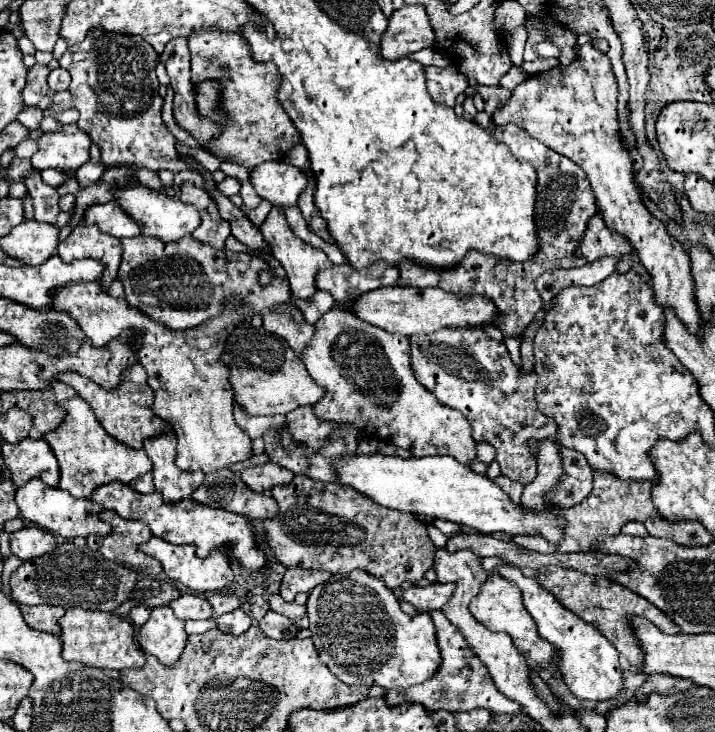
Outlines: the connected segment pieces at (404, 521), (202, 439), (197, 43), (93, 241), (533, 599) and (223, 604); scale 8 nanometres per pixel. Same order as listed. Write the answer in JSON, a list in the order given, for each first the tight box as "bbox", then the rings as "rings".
[{"bbox":[264,476,436,590],"rings":[[[294,476],[292,484],[272,488],[272,496],[280,506],[280,514],[272,520],[264,520],[266,538],[276,558],[286,566],[304,566],[326,572],[352,572],[354,568],[364,568],[366,572],[378,576],[386,582],[390,590],[396,590],[402,582],[418,582],[432,568],[432,554],[436,546],[430,542],[426,526],[412,516],[410,512],[396,512],[388,508],[380,508],[360,492],[332,484],[332,482],[314,482],[308,476]]]},{"bbox":[52,282,252,474],"rings":[[[96,282],[56,288],[52,306],[72,314],[98,348],[104,348],[126,330],[142,336],[136,358],[148,374],[148,386],[154,390],[152,410],[172,424],[178,438],[176,464],[180,470],[196,472],[200,468],[208,474],[252,458],[252,440],[234,422],[234,392],[228,382],[230,372],[220,362],[226,336],[246,318],[246,308],[232,308],[196,328],[172,332],[172,328],[164,328],[164,324],[156,324],[152,318],[144,316],[144,312],[132,308],[124,298],[112,298]]]},{"bbox":[188,30,302,168],"rings":[[[202,30],[188,40],[190,54],[192,54],[192,82],[200,82],[206,78],[220,80],[222,86],[222,106],[230,114],[230,124],[220,132],[216,140],[208,140],[208,152],[212,152],[222,162],[234,162],[244,168],[254,168],[256,164],[266,161],[279,161],[285,154],[298,146],[302,140],[298,136],[298,130],[294,128],[292,120],[284,112],[282,104],[276,98],[276,92],[280,88],[280,72],[272,62],[256,62],[250,54],[248,42],[234,32],[220,32],[220,30]]]},{"bbox":[58,218,122,290],"rings":[[[84,218],[76,224],[72,234],[66,240],[62,240],[58,246],[58,256],[64,262],[72,262],[76,258],[102,260],[106,264],[106,272],[100,282],[104,290],[118,274],[120,252],[122,252],[122,244],[118,238],[102,234],[100,228],[96,228],[94,224],[84,224]]]},{"bbox":[496,566,624,700],"rings":[[[498,566],[496,574],[520,588],[526,610],[534,618],[540,636],[554,648],[558,648],[558,670],[562,672],[570,692],[580,700],[616,700],[624,682],[616,648],[592,624],[580,620],[580,616],[576,616],[574,612],[568,612],[546,588],[540,588],[540,582],[534,576],[526,576],[520,568],[514,566]]]},{"bbox":[208,594,240,620],"rings":[[[214,594],[214,596],[210,596],[208,598],[208,602],[212,604],[212,608],[214,608],[214,614],[212,614],[212,620],[216,620],[218,616],[222,616],[222,614],[226,614],[226,612],[232,612],[232,610],[236,610],[238,606],[240,606],[240,600],[236,598],[236,596],[232,596],[232,594]]]}]

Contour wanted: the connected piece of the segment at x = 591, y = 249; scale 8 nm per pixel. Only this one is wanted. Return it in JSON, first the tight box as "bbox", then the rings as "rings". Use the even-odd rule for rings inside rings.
{"bbox":[576,214,632,262],"rings":[[[600,214],[590,218],[576,256],[584,258],[586,262],[596,262],[604,256],[612,256],[616,262],[620,262],[628,254],[632,254],[632,246],[628,244],[628,240],[610,232]]]}

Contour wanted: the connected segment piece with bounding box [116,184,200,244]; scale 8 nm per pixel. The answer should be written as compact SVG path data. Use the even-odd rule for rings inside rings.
M142 184L138 186L126 186L126 188L120 188L116 192L116 202L134 218L138 220L140 224L144 224L144 236L152 236L152 238L158 238L162 240L164 244L170 244L170 242L176 242L180 240L182 236L188 236L190 232L194 232L194 228L200 226L200 214L196 212L194 206L190 204L184 204L180 200L174 200L174 198L166 198L164 194L160 192L154 192Z

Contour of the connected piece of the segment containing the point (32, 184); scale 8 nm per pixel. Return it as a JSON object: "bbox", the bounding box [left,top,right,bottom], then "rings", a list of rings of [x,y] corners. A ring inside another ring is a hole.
{"bbox":[24,170,72,228],"rings":[[[34,170],[32,174],[28,174],[24,178],[24,186],[28,188],[28,192],[34,200],[34,220],[50,222],[50,224],[56,224],[58,228],[62,228],[68,222],[72,212],[60,212],[60,208],[58,208],[60,196],[56,194],[56,188],[44,184],[38,170]]]}

